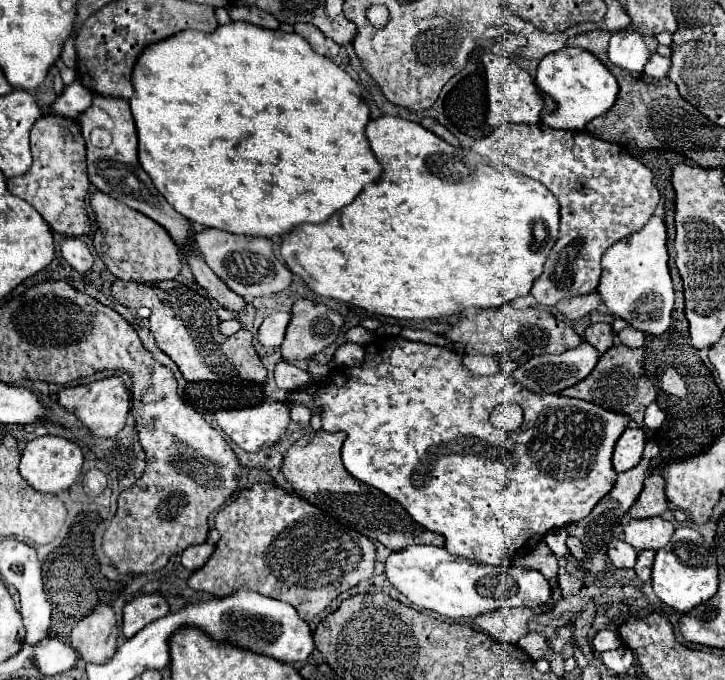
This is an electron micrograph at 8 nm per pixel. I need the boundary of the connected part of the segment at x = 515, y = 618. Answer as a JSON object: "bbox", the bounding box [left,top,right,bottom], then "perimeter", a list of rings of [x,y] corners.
{"bbox":[475,608,545,644],"perimeter":[[[497,608],[489,614],[481,614],[475,618],[475,624],[487,632],[491,638],[507,644],[517,644],[529,630],[529,622],[541,614],[545,608]]]}

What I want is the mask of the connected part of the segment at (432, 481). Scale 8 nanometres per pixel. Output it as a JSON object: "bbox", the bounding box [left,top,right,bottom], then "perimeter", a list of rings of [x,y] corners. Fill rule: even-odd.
{"bbox":[287,336,629,566],"perimeter":[[[401,336],[397,338],[377,338],[375,342],[367,344],[367,360],[365,364],[357,366],[357,368],[333,368],[329,372],[331,384],[329,388],[317,388],[317,394],[307,394],[307,390],[299,390],[289,394],[287,398],[291,402],[309,402],[311,410],[321,412],[321,420],[323,420],[323,430],[327,432],[347,432],[347,440],[343,442],[343,466],[345,470],[357,478],[359,482],[365,482],[377,490],[381,490],[383,494],[387,494],[391,500],[399,502],[407,514],[417,522],[423,524],[425,530],[437,532],[445,536],[445,548],[461,558],[479,562],[479,564],[489,564],[489,566],[509,566],[515,558],[519,556],[527,556],[529,552],[535,550],[535,546],[543,540],[543,536],[553,530],[553,528],[563,528],[571,522],[579,522],[583,520],[593,506],[611,492],[615,480],[617,480],[617,472],[611,466],[611,454],[613,454],[613,446],[617,442],[617,438],[623,434],[623,430],[627,428],[629,420],[627,416],[619,416],[615,412],[607,412],[591,402],[583,402],[583,400],[575,400],[575,398],[567,398],[567,396],[535,396],[531,392],[527,392],[519,382],[515,382],[511,376],[497,372],[495,376],[477,376],[473,372],[469,372],[457,352],[451,352],[447,348],[439,348],[439,346],[431,346],[431,344],[421,344],[421,342],[409,342],[403,340]],[[505,402],[515,402],[519,406],[523,406],[523,424],[519,430],[515,432],[503,432],[499,430],[493,422],[491,422],[491,414],[495,410],[497,404],[505,404]]]}

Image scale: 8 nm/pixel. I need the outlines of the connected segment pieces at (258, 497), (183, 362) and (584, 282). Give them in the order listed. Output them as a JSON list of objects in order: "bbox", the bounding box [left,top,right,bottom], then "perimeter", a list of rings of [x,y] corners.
[{"bbox":[187,484,375,622],"perimeter":[[[255,484],[241,490],[237,500],[217,514],[215,528],[219,530],[221,540],[217,542],[213,556],[203,568],[191,572],[187,582],[193,590],[209,592],[217,598],[231,596],[237,590],[247,588],[251,592],[291,604],[299,618],[309,622],[341,592],[347,592],[373,574],[375,548],[369,538],[355,530],[347,530],[337,520],[325,516],[319,508],[305,504],[305,500],[299,500],[295,494],[285,494],[275,484]]]},{"bbox":[111,280,267,384],"perimeter":[[[115,280],[111,284],[113,298],[123,306],[147,306],[151,308],[149,330],[157,346],[179,366],[181,374],[189,382],[235,382],[251,380],[265,384],[267,370],[253,348],[253,334],[239,330],[237,336],[219,334],[219,318],[213,302],[207,296],[197,294],[193,288],[179,280],[161,280],[157,284],[139,284]]]},{"bbox":[471,124,661,306],"perimeter":[[[505,124],[495,128],[489,136],[477,140],[471,150],[487,158],[491,164],[505,164],[523,176],[539,180],[561,204],[559,238],[551,248],[551,254],[543,266],[543,274],[533,282],[531,288],[531,296],[543,306],[555,306],[563,298],[595,292],[599,286],[597,276],[601,274],[599,264],[605,250],[615,242],[639,232],[661,200],[661,192],[653,184],[653,174],[647,166],[633,158],[621,144],[599,140],[585,130],[559,132],[553,128],[541,128],[541,124]]]}]

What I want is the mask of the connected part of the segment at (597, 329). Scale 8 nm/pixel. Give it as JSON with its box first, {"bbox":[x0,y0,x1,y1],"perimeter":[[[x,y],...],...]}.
{"bbox":[585,322,613,354],"perimeter":[[[599,322],[599,324],[591,324],[585,330],[585,342],[589,342],[593,348],[597,348],[601,354],[613,344],[613,330],[611,324]]]}

